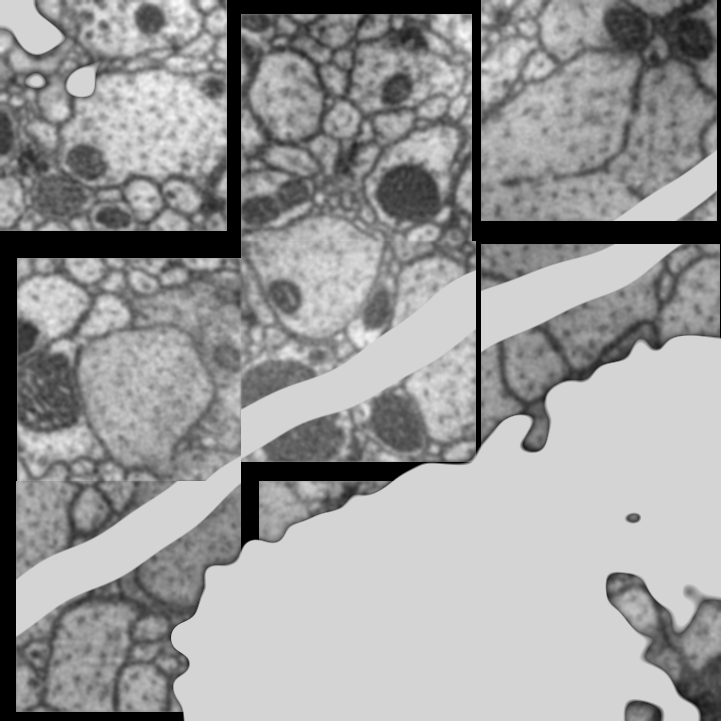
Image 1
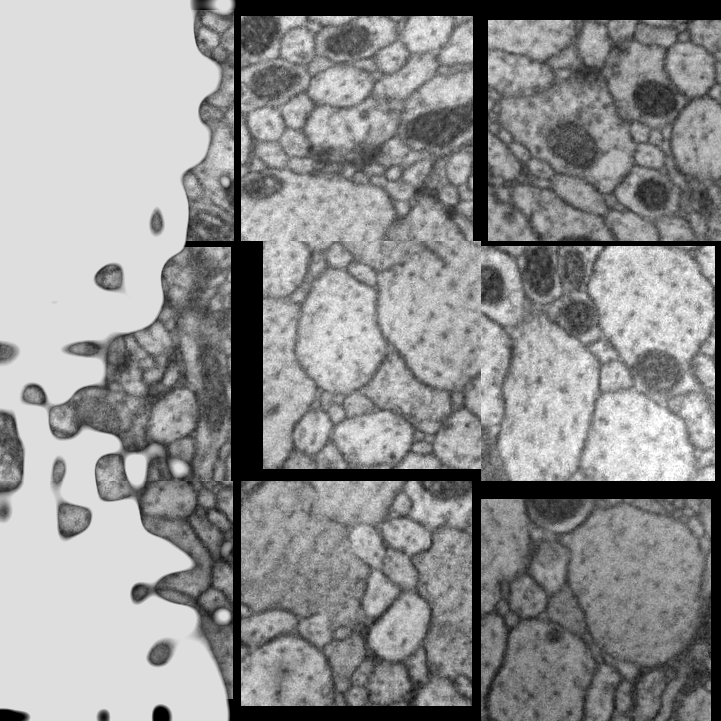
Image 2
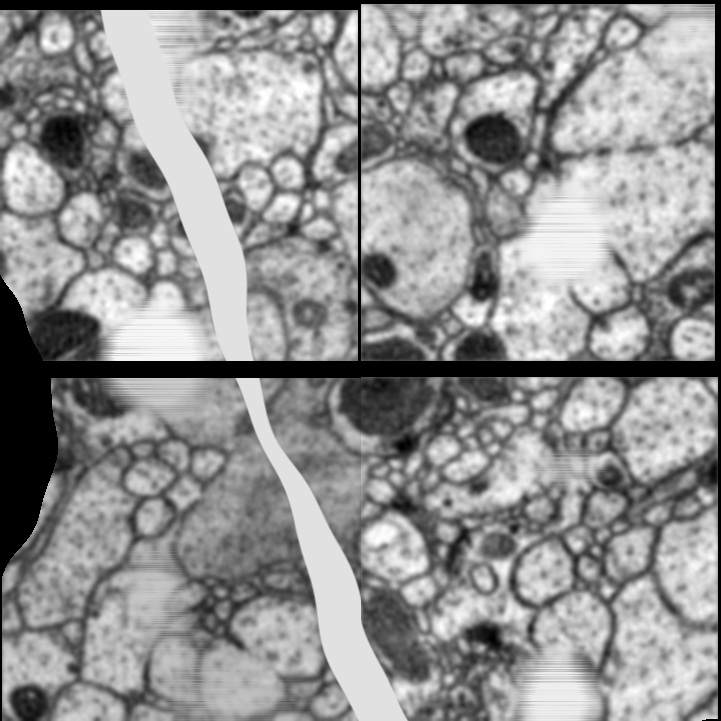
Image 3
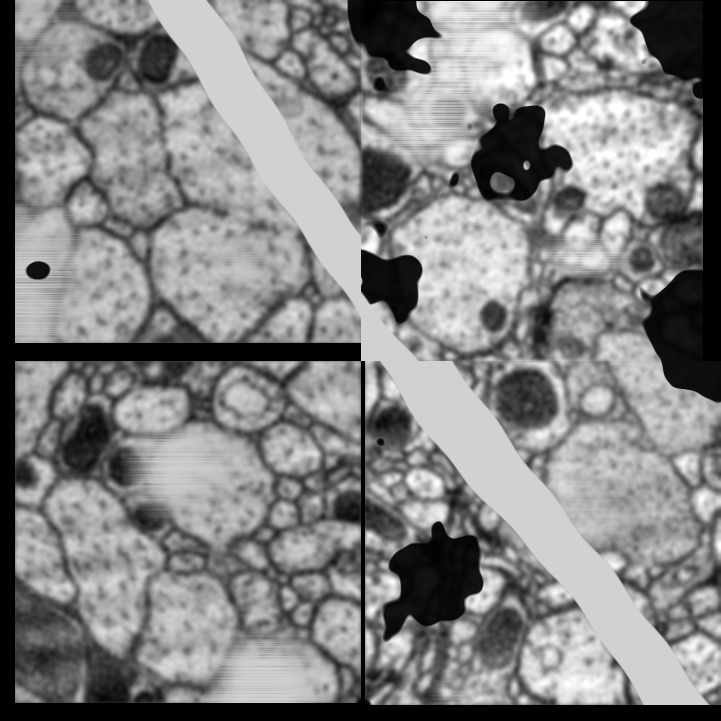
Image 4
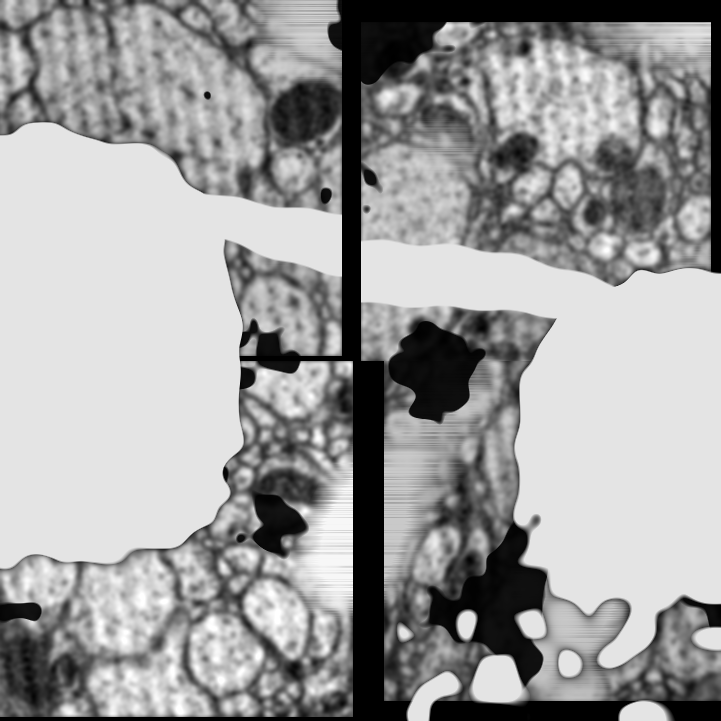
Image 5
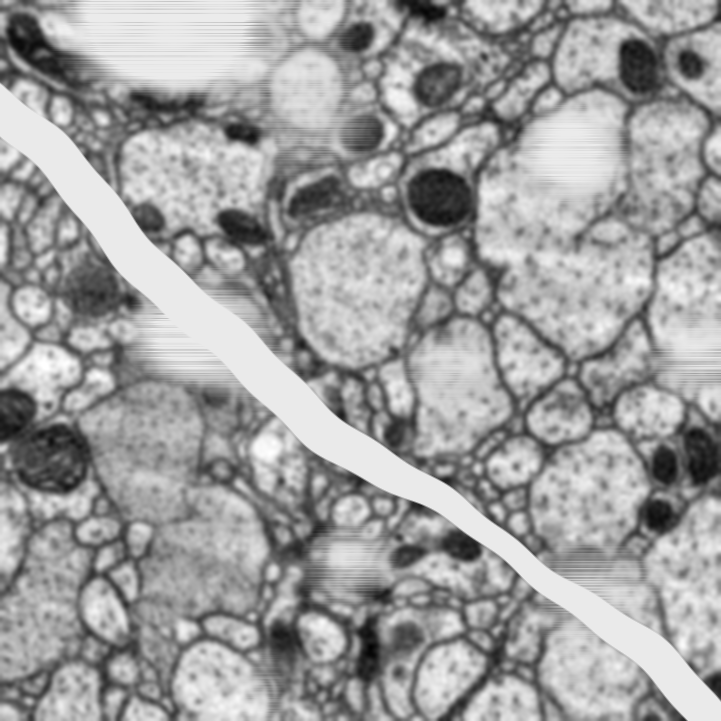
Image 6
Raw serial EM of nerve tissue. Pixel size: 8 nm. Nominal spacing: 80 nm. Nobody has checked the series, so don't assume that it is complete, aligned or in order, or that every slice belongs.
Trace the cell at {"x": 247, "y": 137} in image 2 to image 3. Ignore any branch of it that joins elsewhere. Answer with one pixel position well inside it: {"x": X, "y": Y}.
{"x": 365, "y": 49}

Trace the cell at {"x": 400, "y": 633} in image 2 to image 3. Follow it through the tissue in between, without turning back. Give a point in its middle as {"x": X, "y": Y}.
{"x": 153, "y": 516}

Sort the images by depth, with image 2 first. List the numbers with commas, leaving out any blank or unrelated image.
2, 6, 5, 4, 1, 3

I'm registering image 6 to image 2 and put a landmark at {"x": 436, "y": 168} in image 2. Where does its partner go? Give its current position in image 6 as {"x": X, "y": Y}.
{"x": 82, "y": 113}

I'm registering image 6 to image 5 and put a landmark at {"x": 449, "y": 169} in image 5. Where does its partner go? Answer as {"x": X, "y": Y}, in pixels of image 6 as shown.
{"x": 306, "y": 242}

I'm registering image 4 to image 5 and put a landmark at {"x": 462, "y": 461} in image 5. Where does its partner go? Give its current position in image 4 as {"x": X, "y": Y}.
{"x": 487, "y": 516}

